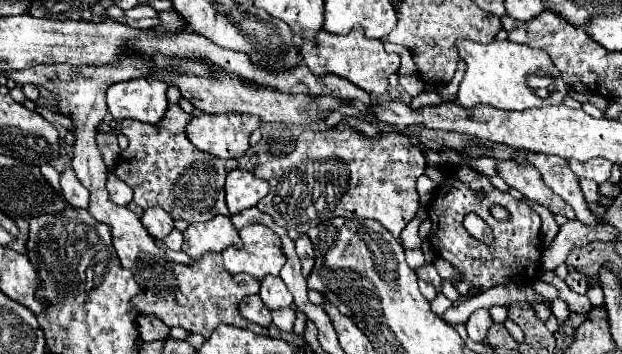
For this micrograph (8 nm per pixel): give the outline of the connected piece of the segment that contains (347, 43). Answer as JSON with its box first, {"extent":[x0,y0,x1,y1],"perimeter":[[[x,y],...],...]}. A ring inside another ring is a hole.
{"extent":[301,27,399,95],"perimeter":[[[353,27],[347,35],[331,35],[321,29],[313,41],[305,39],[301,47],[301,57],[303,63],[315,73],[315,75],[325,75],[325,73],[335,73],[339,77],[349,79],[351,83],[359,85],[367,93],[373,95],[385,95],[387,93],[387,79],[399,69],[399,55],[397,53],[387,53],[383,49],[381,39],[369,39],[365,37],[361,27]]]}

